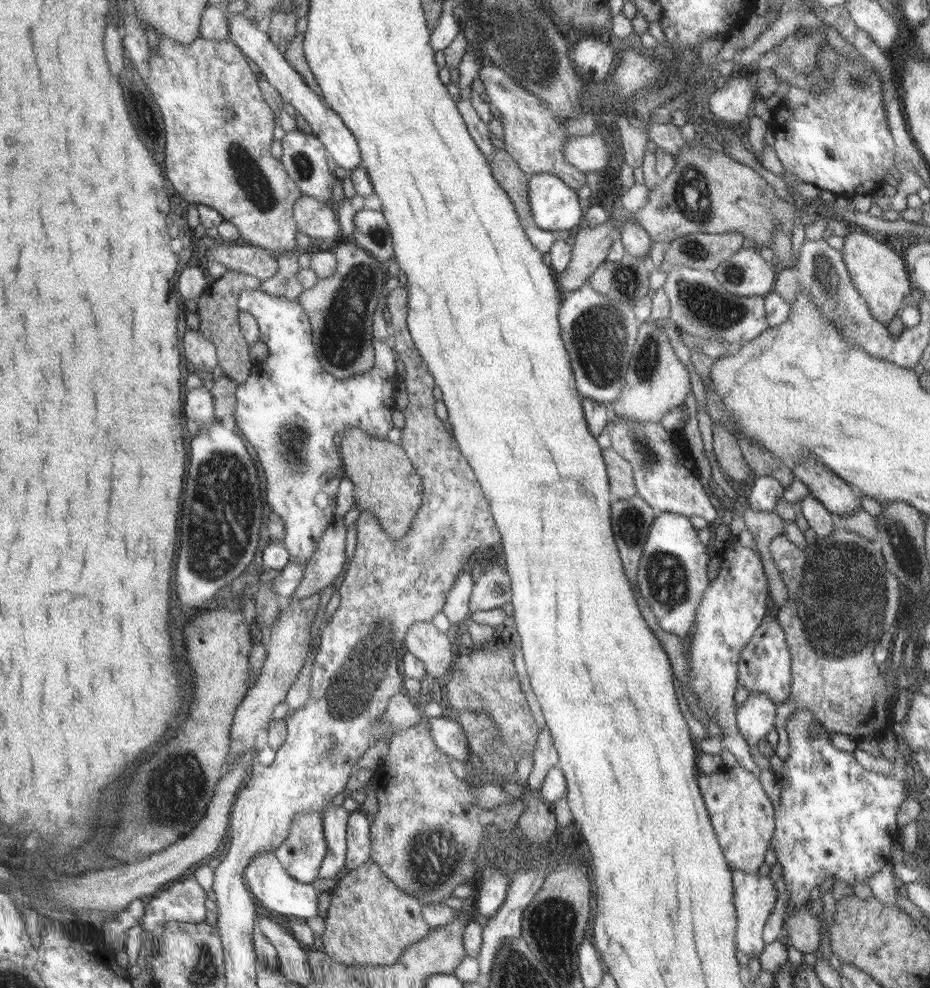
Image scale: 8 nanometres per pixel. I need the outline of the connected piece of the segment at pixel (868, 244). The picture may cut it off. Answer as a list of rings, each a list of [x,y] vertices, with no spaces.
[[[850,227],[844,236],[844,246],[841,248],[843,260],[846,262],[851,279],[859,289],[860,294],[866,298],[873,315],[885,325],[896,317],[896,312],[904,300],[904,296],[910,292],[908,282],[909,272],[904,268],[904,261],[888,244],[874,240],[868,234],[862,234],[862,230]]]

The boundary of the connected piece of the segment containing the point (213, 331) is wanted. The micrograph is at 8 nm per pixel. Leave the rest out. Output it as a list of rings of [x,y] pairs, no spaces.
[[[227,270],[222,277],[211,280],[206,290],[196,299],[197,314],[200,319],[198,331],[216,345],[218,365],[224,375],[231,378],[236,384],[246,382],[252,368],[252,358],[249,353],[249,344],[242,335],[238,324],[239,308],[237,300],[243,290],[256,290],[261,287],[261,280],[255,276]]]

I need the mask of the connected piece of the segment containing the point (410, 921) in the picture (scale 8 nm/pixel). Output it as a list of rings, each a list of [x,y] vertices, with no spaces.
[[[372,860],[354,870],[349,870],[339,880],[336,892],[333,891],[332,896],[332,904],[326,912],[326,930],[321,938],[324,943],[324,953],[340,964],[360,966],[360,968],[392,966],[398,963],[400,955],[408,946],[430,934],[431,927],[422,918],[422,903],[412,897],[412,894],[406,894],[404,890],[398,888]]]

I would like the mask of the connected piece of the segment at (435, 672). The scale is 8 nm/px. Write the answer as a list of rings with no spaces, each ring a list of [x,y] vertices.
[[[430,622],[415,623],[407,635],[407,648],[420,662],[424,663],[427,673],[437,681],[443,682],[446,679],[446,672],[452,666],[452,642],[446,634],[438,632],[436,627]]]

